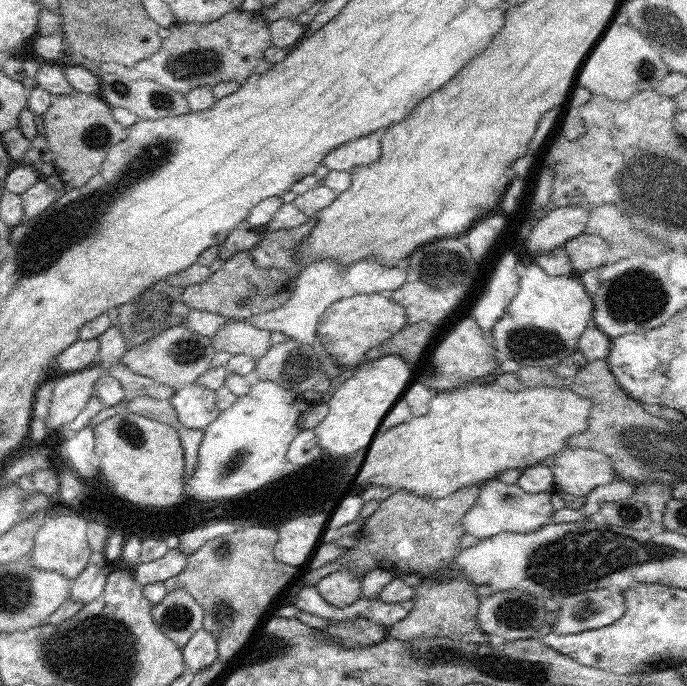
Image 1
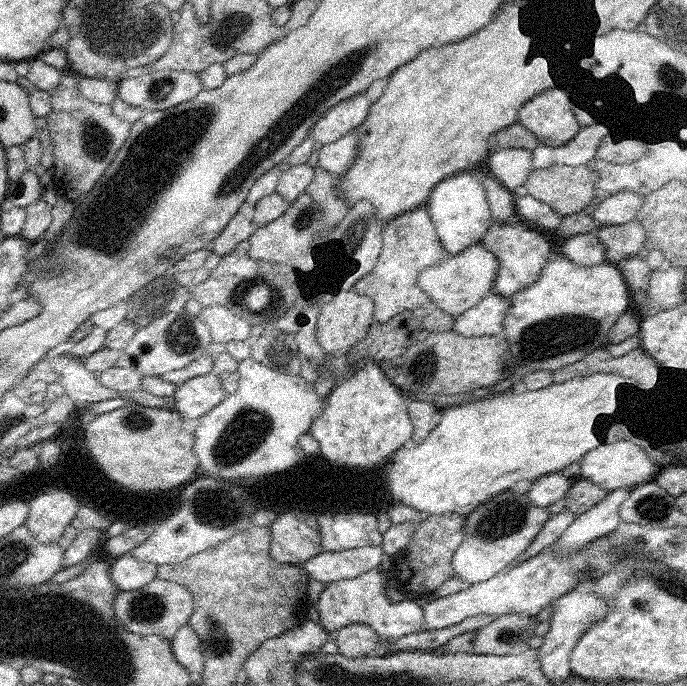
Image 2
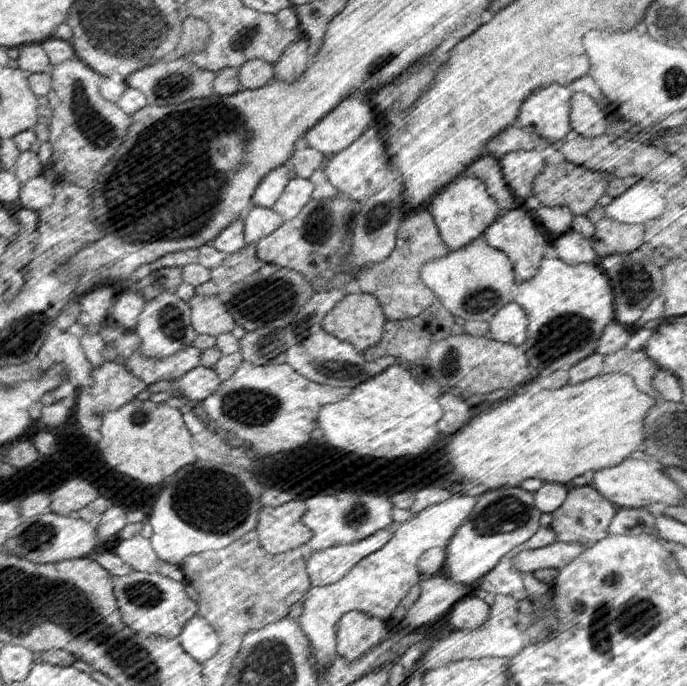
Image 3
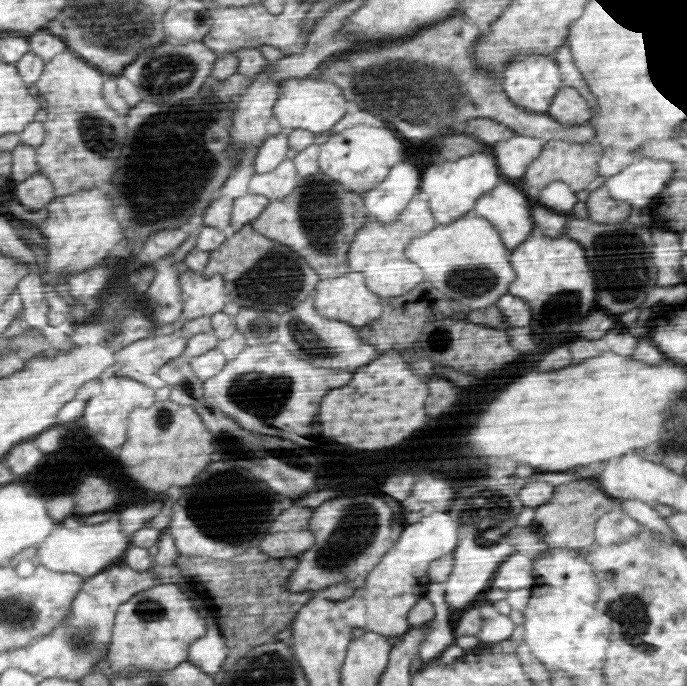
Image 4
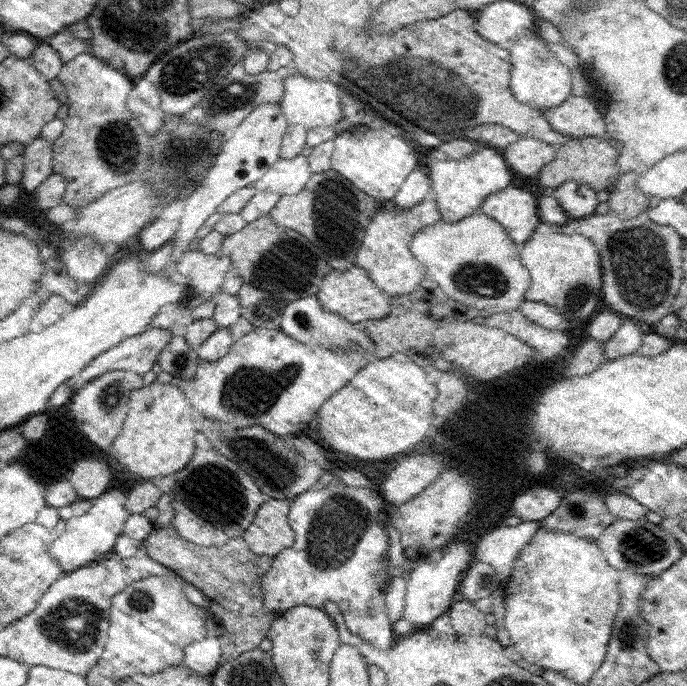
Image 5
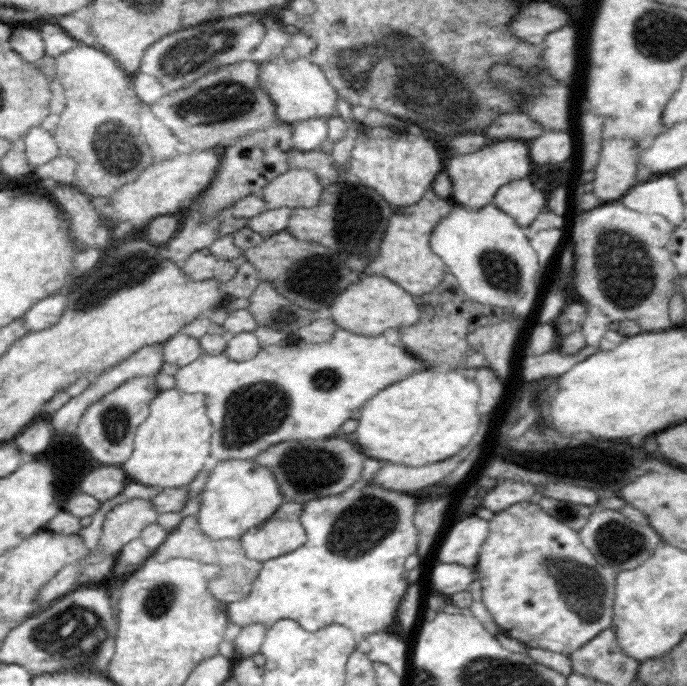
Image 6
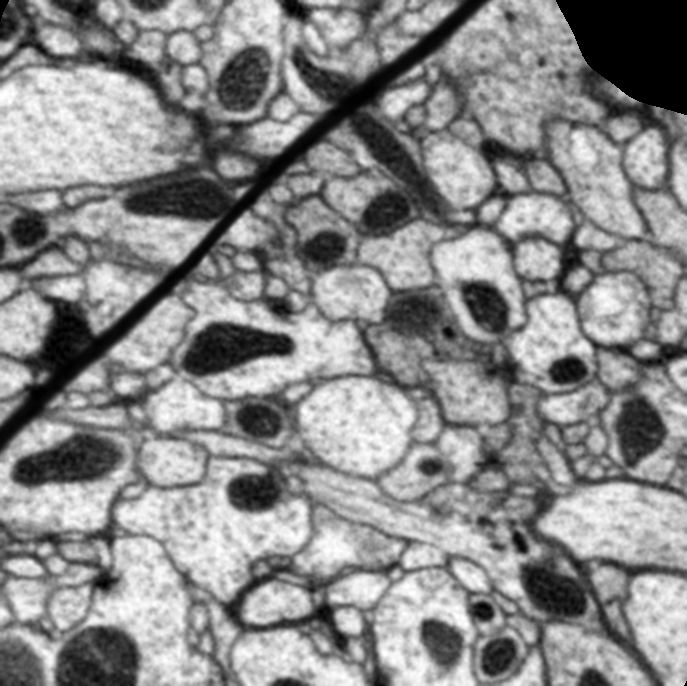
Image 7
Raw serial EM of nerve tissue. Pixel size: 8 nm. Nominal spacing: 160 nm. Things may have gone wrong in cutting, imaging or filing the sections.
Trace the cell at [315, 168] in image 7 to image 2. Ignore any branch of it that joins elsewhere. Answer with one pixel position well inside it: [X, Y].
[293, 182]

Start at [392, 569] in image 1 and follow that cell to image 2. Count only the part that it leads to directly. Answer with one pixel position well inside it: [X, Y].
[426, 563]

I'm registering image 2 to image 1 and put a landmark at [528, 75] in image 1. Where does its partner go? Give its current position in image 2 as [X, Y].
[518, 61]

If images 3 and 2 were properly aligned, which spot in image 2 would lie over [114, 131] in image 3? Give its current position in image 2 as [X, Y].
[119, 141]

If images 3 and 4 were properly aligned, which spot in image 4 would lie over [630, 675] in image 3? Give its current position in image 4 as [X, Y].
[638, 679]

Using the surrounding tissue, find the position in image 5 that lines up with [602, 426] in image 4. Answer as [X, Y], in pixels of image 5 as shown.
[618, 433]

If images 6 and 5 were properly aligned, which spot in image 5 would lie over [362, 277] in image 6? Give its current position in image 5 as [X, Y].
[336, 263]

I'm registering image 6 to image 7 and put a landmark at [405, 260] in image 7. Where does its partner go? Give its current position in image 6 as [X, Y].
[400, 253]

